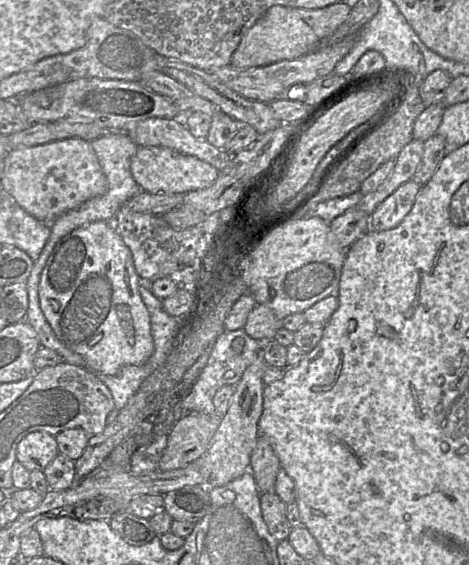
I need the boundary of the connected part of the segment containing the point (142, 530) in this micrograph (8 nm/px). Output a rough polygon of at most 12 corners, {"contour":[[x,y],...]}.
{"contour":[[126,511],[108,523],[125,542],[145,545],[157,536],[149,519]]}

